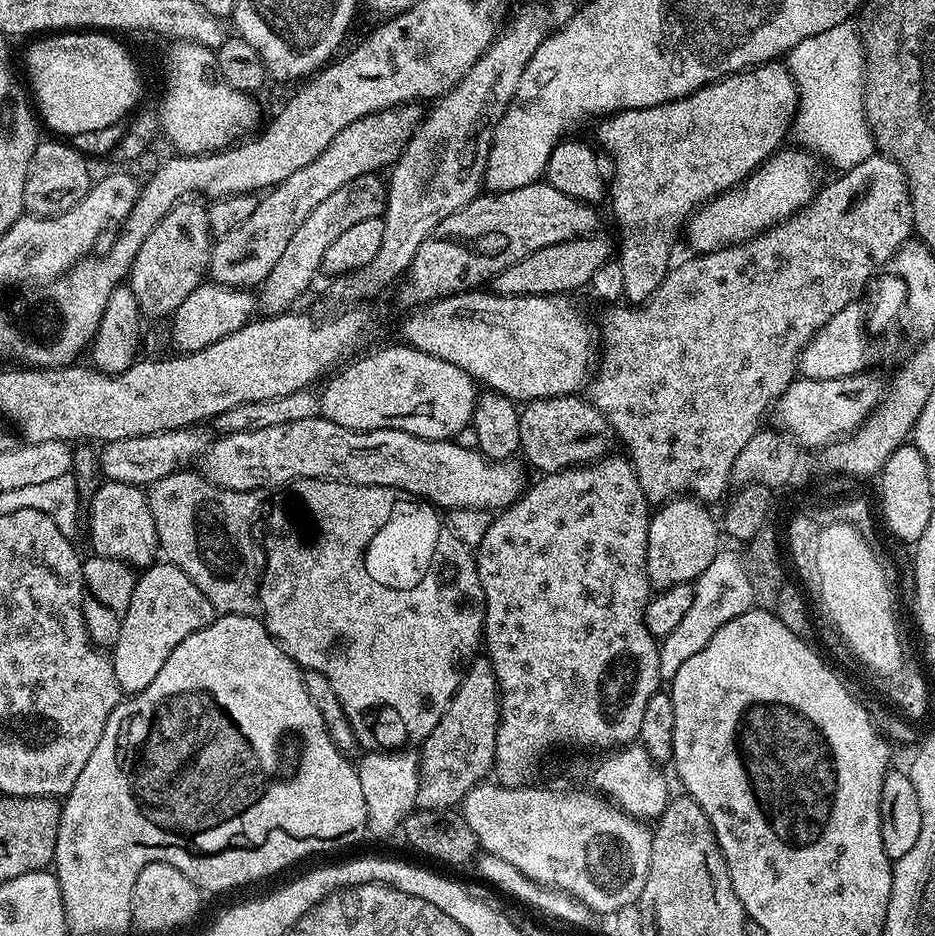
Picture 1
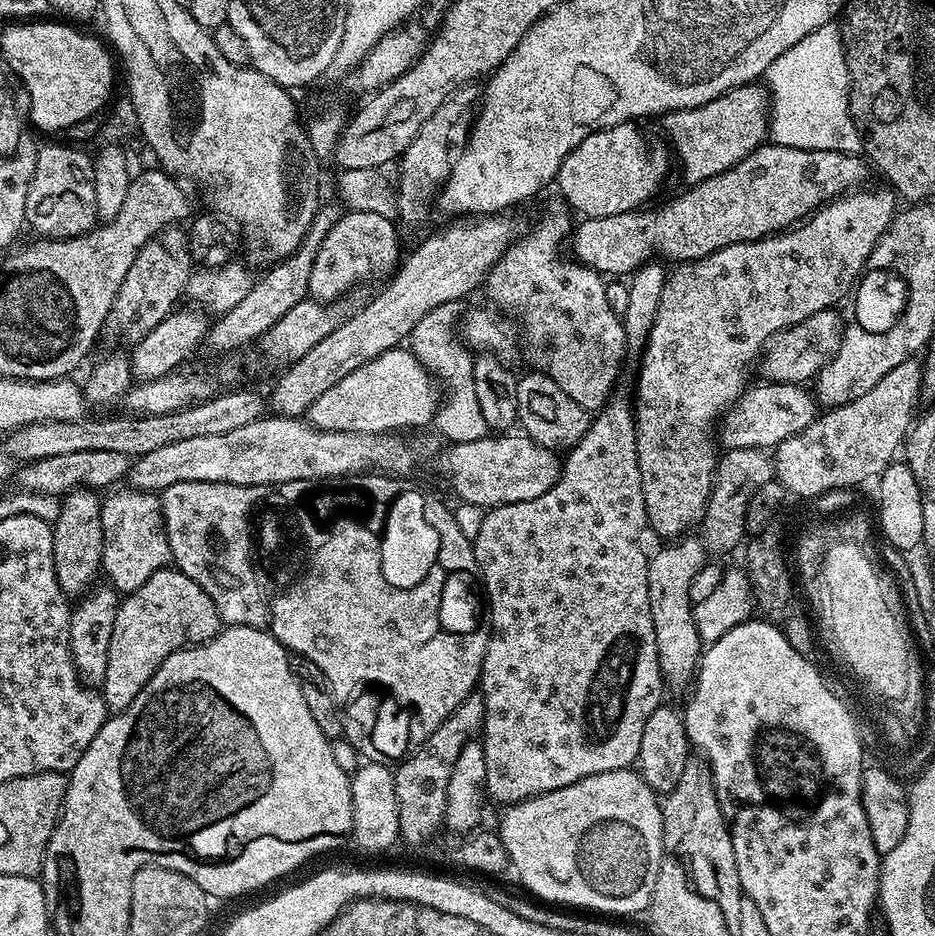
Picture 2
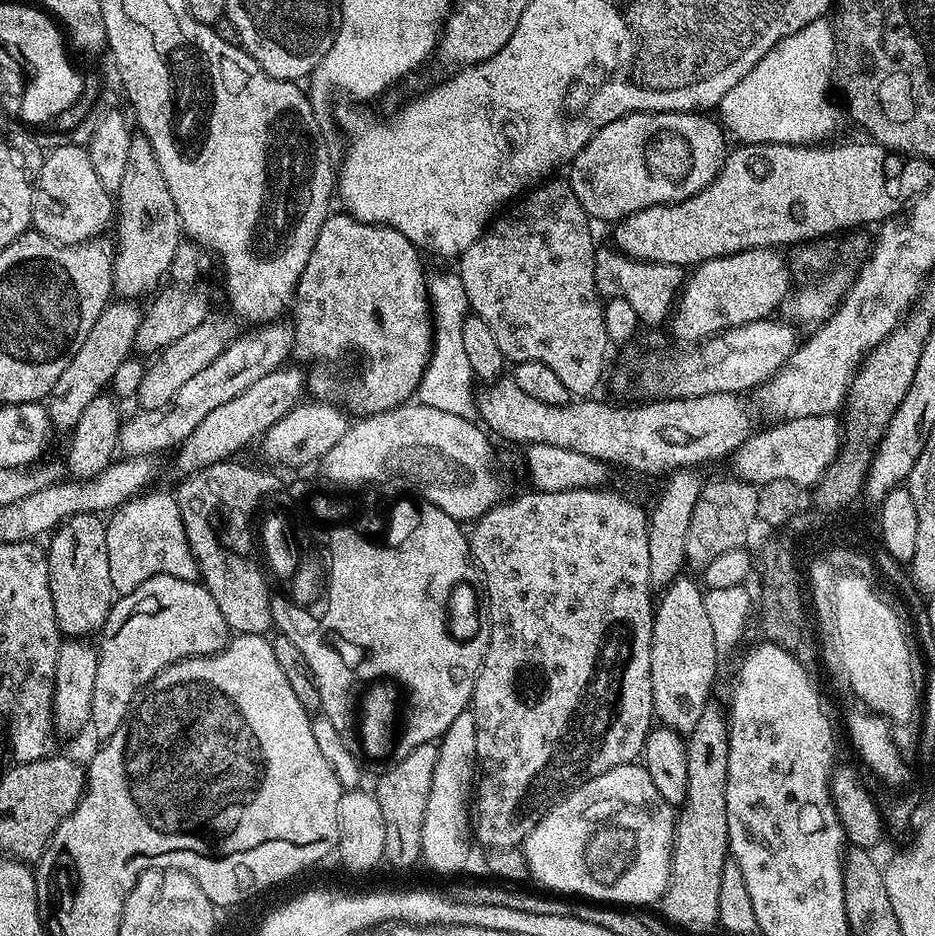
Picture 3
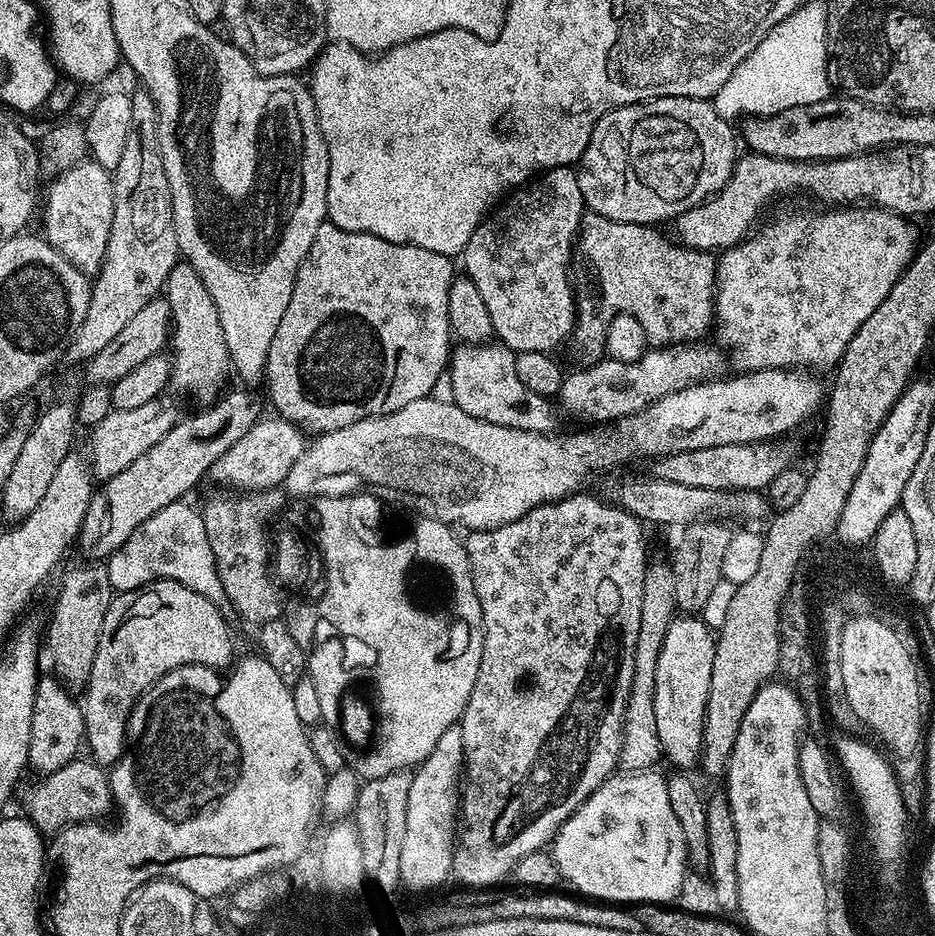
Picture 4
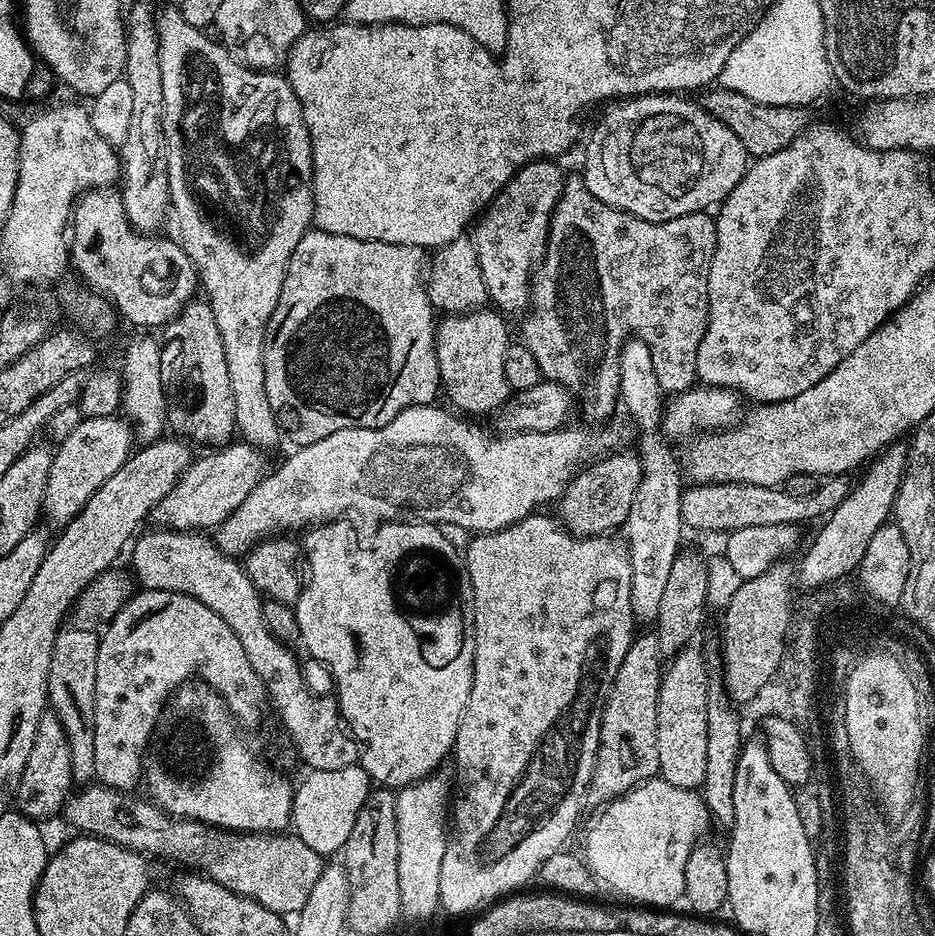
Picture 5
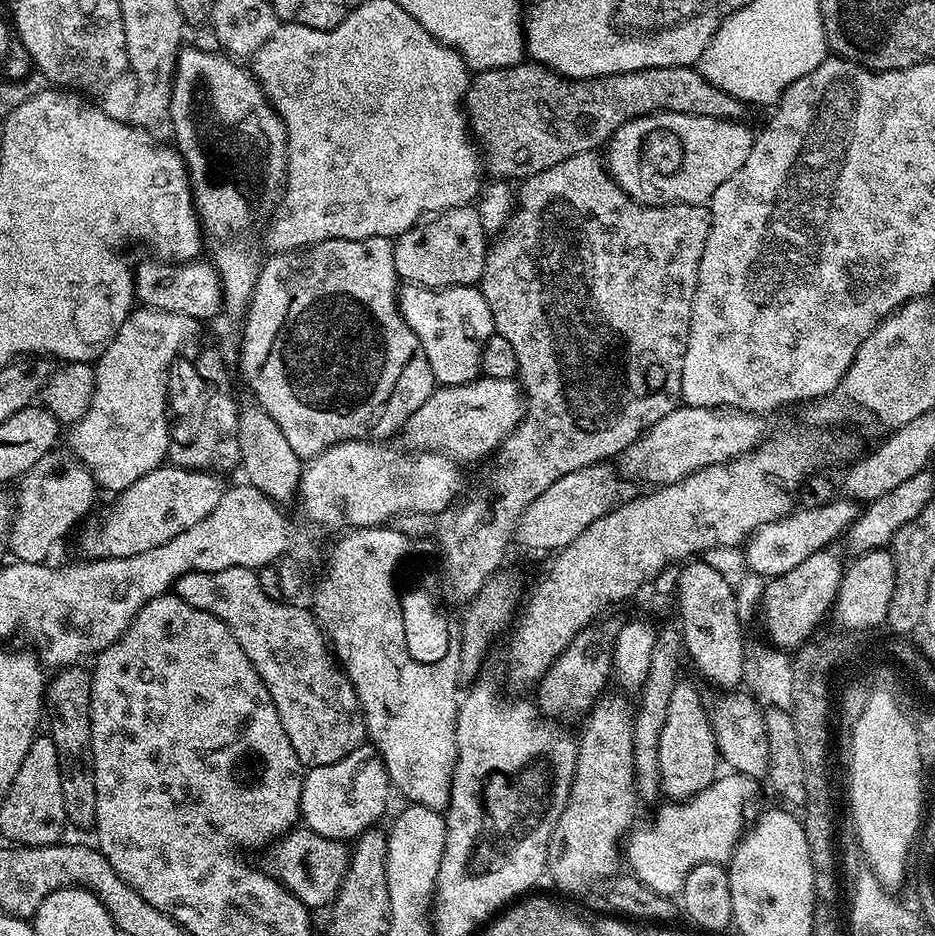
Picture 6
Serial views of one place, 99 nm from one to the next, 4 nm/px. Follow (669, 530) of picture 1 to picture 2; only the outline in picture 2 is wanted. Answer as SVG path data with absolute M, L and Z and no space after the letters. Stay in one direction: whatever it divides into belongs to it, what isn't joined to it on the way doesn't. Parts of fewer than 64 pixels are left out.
M692 534L677 538L651 553L648 562L648 593L650 594L650 618L656 627L656 645L660 655L660 672L669 689L687 689L693 683L696 666L702 655L702 641L692 617L694 607L690 598L690 582L694 574L706 563L703 541Z

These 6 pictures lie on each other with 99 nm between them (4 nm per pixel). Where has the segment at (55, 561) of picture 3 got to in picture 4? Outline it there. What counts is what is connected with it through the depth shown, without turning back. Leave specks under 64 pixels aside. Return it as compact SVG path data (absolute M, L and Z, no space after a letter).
M84 562L82 566L74 566L66 571L61 582L50 622L46 624L46 644L50 646L53 671L60 682L71 691L78 692L86 688L90 678L90 669L94 666L97 653L98 638L101 636L102 622L105 621L106 610L112 604L113 591L110 586L107 569L94 566L92 562Z

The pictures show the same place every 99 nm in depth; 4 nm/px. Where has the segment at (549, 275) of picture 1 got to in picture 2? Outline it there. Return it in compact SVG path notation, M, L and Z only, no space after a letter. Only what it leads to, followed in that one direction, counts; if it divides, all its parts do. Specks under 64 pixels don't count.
M765 142L755 148L742 162L714 178L691 185L673 204L664 204L653 212L637 210L610 214L606 218L584 218L575 225L570 236L571 255L581 264L608 278L624 278L649 263L653 258L671 262L687 262L706 258L714 250L734 246L747 240L774 236L808 219L824 204L837 196L859 189L865 183L870 164L863 155L842 154L838 150L798 150L790 146Z

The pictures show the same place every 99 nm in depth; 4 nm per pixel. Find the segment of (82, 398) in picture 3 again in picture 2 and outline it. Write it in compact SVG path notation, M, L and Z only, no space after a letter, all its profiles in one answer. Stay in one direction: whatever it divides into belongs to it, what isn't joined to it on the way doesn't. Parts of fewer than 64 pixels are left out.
M166 227L147 240L134 258L134 266L126 270L122 286L118 286L118 294L104 323L104 332L121 336L128 340L129 345L136 344L146 334L150 334L150 330L154 330L154 326L158 326L158 322L165 320L177 307L176 299L187 293L188 280L194 271L192 259L194 253L188 247L188 234L183 227Z

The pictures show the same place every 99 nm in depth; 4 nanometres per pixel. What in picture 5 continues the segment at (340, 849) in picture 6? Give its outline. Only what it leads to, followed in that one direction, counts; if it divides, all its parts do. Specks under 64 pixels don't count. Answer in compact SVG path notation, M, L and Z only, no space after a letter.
M92 782L69 795L62 816L77 828L77 833L99 836L101 840L120 844L133 852L180 860L192 867L189 869L199 870L230 891L281 914L298 914L302 906L306 906L314 882L318 882L326 867L322 857L294 834L241 834L201 824L199 820L172 817L147 799L139 800L132 795L136 794Z

